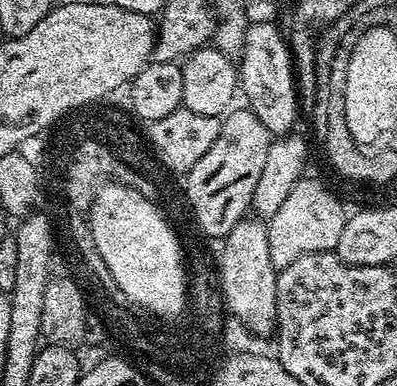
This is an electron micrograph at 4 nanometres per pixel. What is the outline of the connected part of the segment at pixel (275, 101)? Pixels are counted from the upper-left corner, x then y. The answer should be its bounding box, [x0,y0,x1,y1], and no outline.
[236,23,300,134]

